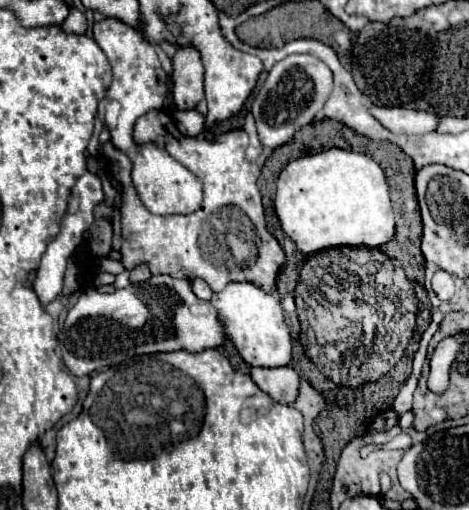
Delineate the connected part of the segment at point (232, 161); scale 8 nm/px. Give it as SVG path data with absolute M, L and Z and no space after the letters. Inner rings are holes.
M149 111L137 121L133 135L137 143L155 141L157 145L165 147L169 155L191 169L203 181L205 199L201 209L191 215L159 217L149 213L133 189L132 163L128 156L111 143L99 145L99 153L107 161L107 175L115 175L117 183L121 185L121 263L125 269L147 263L153 275L167 273L183 279L201 277L213 291L221 291L227 283L235 281L257 283L257 287L263 291L275 291L275 277L285 263L285 251L267 231L261 193L257 187L261 167L245 157L249 147L247 133L239 129L221 133L213 139L187 137L177 131L173 119L165 111ZM229 205L237 209L229 209L229 213L219 211L221 207Z

